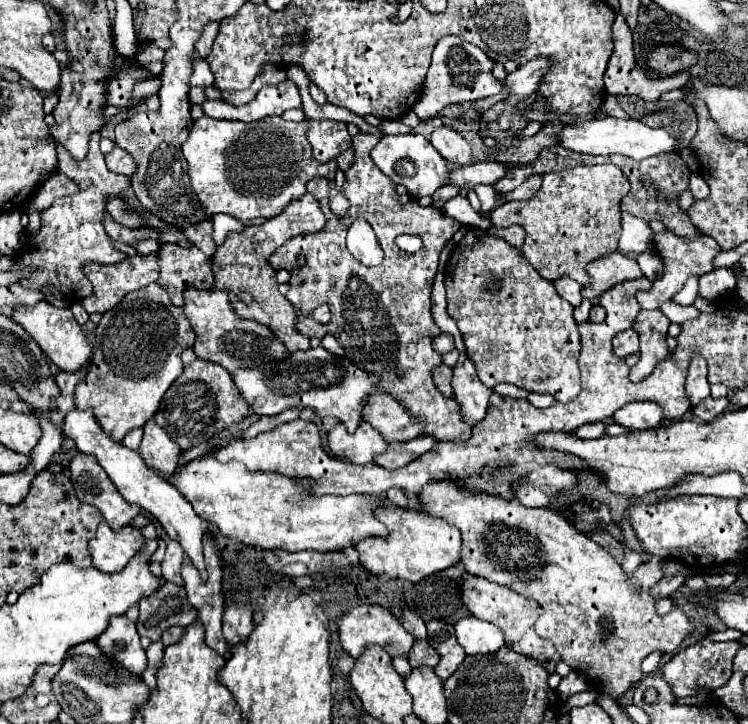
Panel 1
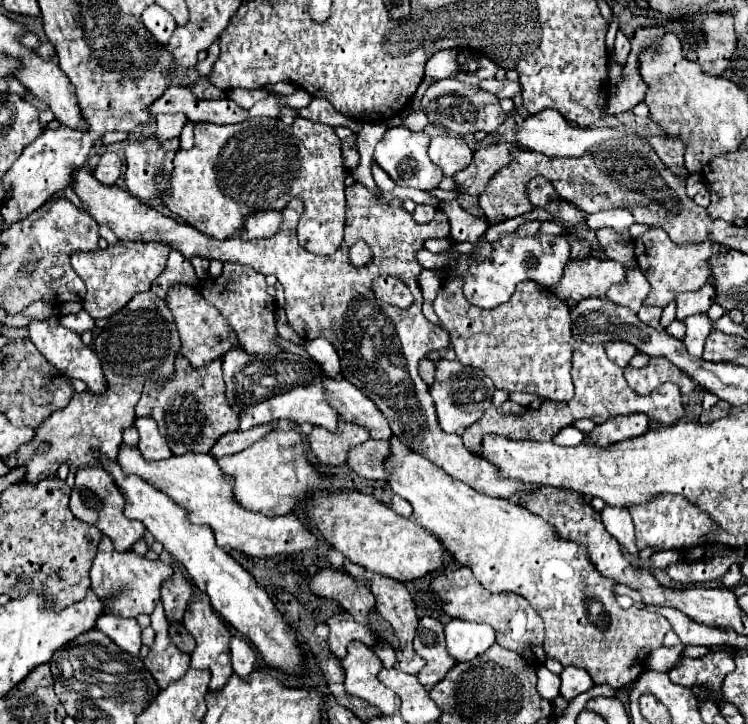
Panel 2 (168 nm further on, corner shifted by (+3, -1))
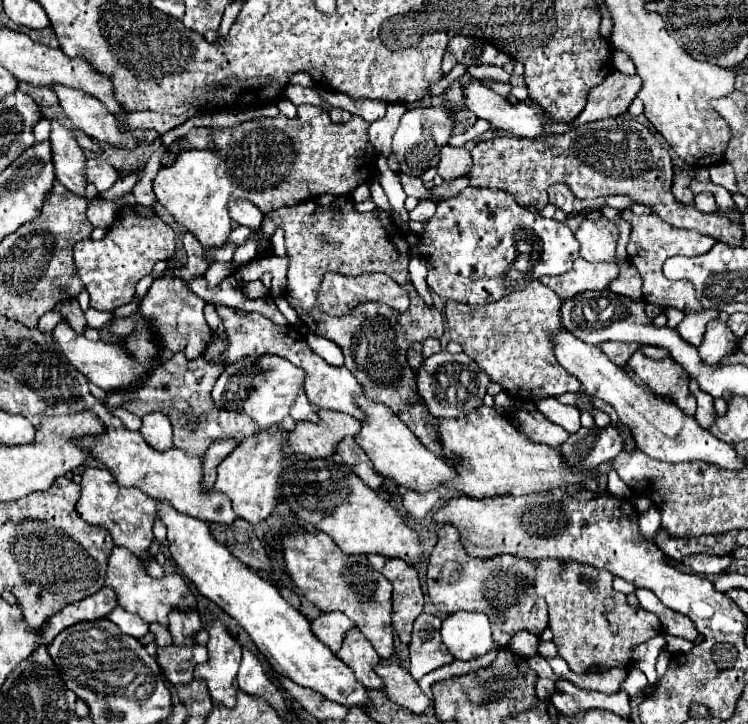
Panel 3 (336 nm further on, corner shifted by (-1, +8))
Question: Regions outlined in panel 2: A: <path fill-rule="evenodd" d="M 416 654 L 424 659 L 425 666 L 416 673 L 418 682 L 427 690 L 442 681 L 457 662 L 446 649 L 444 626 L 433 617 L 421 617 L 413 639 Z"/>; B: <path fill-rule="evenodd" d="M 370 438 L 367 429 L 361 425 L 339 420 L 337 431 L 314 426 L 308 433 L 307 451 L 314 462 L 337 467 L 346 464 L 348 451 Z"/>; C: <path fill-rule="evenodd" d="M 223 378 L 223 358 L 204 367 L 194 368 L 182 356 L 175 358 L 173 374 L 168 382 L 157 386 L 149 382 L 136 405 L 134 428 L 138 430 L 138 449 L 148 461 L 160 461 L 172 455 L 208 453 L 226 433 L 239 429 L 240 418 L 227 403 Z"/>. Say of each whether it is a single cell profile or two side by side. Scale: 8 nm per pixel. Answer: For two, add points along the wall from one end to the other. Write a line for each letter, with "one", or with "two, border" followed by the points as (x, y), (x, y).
A: one
B: one
C: two, border (137, 418), (139, 416), (148, 416), (155, 422), (172, 454)

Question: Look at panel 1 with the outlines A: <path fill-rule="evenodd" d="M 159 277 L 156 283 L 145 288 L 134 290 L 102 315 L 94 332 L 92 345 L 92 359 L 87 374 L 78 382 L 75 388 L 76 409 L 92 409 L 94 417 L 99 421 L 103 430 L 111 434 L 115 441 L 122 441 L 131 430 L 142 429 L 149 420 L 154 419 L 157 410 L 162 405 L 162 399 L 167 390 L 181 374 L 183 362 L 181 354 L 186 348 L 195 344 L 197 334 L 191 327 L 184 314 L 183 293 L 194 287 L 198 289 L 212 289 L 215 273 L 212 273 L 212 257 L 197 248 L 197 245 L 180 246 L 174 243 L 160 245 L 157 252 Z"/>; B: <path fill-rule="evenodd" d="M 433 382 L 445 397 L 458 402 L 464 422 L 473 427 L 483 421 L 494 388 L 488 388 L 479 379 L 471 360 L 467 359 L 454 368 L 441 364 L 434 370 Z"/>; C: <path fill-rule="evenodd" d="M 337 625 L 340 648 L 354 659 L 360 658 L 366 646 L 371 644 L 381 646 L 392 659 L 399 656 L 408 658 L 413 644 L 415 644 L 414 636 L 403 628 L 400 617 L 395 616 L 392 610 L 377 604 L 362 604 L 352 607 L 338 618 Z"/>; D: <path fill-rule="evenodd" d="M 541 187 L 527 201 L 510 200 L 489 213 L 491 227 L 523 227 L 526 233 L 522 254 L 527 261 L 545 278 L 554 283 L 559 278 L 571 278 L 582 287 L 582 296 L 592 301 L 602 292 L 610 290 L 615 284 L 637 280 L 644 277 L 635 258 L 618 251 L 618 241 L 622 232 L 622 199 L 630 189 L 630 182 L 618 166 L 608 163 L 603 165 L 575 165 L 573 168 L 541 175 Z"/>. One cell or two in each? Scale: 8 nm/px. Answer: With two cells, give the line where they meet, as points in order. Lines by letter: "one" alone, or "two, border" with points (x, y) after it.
A: two, border (155, 283), (176, 305), (181, 307)
B: two, border (453, 368), (451, 378), (452, 397)
C: one
D: two, border (617, 251), (611, 251), (596, 257), (585, 268), (588, 278), (587, 283), (582, 287)

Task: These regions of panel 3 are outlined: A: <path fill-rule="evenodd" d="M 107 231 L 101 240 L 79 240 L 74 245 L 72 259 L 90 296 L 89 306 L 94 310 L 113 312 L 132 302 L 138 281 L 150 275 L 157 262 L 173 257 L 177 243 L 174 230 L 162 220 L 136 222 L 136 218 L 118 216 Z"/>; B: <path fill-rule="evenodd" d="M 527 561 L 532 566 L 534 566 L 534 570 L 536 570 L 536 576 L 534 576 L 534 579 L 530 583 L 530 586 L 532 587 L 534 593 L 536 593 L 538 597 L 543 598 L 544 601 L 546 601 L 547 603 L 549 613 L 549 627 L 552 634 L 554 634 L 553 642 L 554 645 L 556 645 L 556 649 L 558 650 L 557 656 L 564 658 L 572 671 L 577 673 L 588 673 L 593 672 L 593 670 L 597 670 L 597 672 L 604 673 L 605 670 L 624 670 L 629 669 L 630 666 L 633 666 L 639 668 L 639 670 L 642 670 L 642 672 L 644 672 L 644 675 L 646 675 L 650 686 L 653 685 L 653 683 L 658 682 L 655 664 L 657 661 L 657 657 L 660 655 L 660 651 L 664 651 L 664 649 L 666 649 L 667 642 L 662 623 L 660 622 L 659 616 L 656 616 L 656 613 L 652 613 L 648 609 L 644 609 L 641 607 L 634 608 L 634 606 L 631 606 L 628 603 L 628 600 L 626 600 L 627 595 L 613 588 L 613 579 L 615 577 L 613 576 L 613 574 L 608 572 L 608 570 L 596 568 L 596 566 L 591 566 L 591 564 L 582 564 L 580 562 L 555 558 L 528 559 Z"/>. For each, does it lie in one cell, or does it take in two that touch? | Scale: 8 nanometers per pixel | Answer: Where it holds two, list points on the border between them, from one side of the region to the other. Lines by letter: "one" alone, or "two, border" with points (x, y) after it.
A: one
B: two, border (663, 632), (640, 643), (634, 649), (631, 653), (631, 665)

